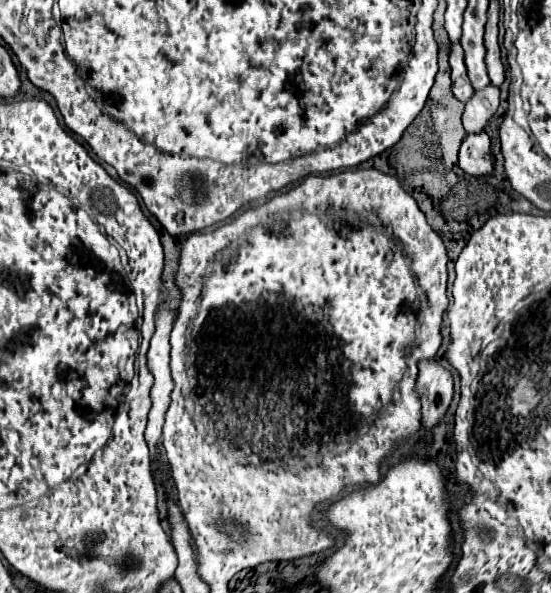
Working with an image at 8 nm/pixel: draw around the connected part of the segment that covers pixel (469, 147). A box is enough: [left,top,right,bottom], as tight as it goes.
[459,133,495,177]

